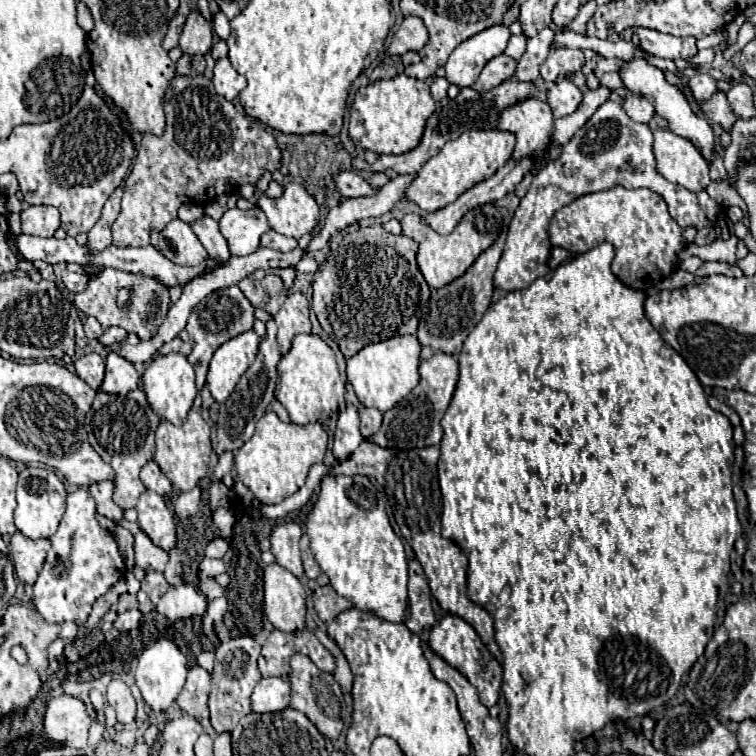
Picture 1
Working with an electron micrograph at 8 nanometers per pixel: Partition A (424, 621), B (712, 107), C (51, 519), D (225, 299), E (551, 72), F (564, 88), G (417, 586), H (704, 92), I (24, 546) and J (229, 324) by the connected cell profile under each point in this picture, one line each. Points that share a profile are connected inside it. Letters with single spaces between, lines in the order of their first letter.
A G
B
C
D J
E
F
H
I

